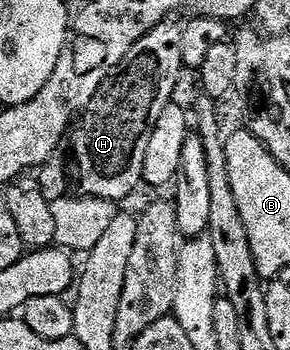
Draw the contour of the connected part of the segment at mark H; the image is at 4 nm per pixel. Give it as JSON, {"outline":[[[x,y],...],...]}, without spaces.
{"outline":[[[166,20],[159,23],[154,30],[147,32],[147,36],[143,36],[143,40],[139,40],[139,44],[135,44],[135,48],[131,48],[131,52],[127,52],[127,56],[118,64],[113,73],[99,88],[99,92],[95,92],[95,96],[91,100],[91,104],[87,104],[81,111],[75,122],[73,134],[73,146],[71,145],[71,154],[75,159],[75,174],[81,177],[81,186],[86,195],[91,198],[106,198],[114,204],[120,203],[120,198],[125,198],[132,192],[136,186],[142,185],[141,177],[143,176],[143,159],[147,157],[147,144],[151,144],[151,132],[155,132],[155,124],[162,114],[163,108],[167,108],[174,101],[173,93],[177,90],[177,81],[181,78],[183,67],[181,65],[181,26],[173,20]]]}

